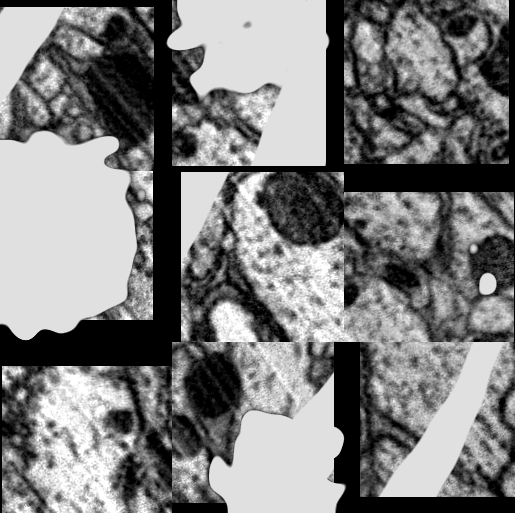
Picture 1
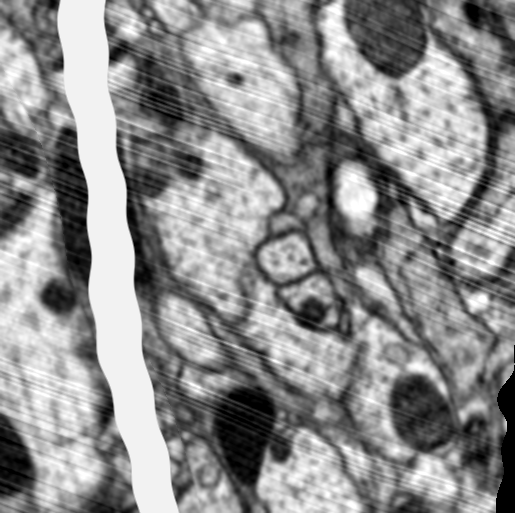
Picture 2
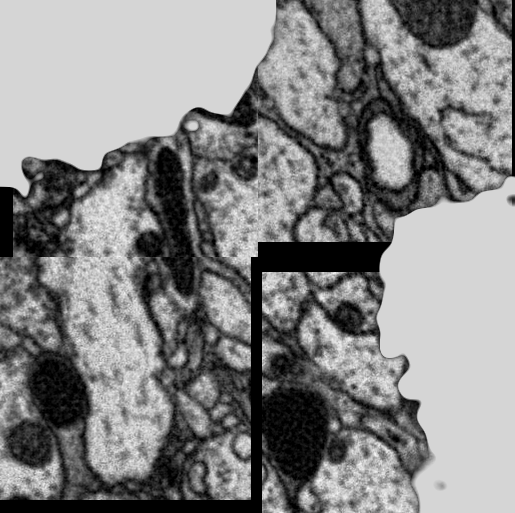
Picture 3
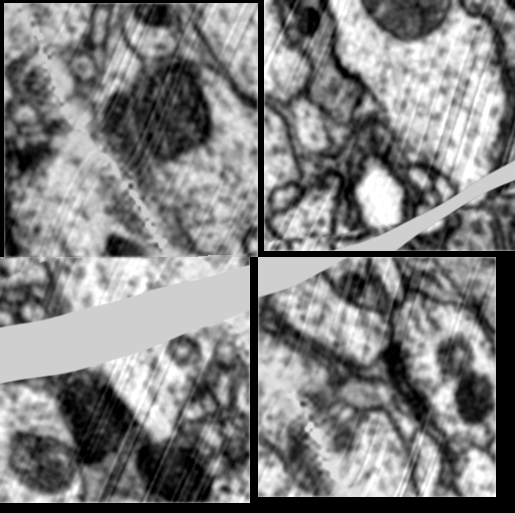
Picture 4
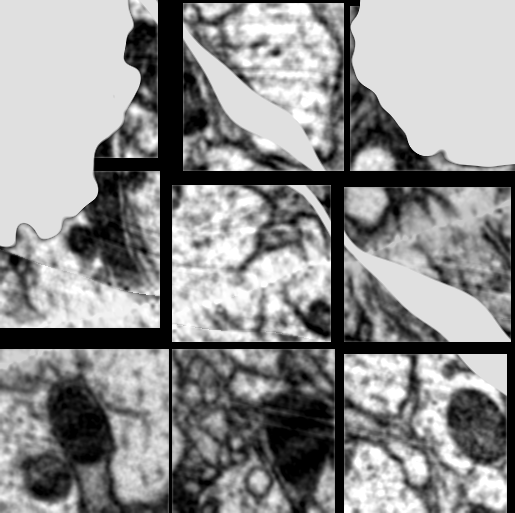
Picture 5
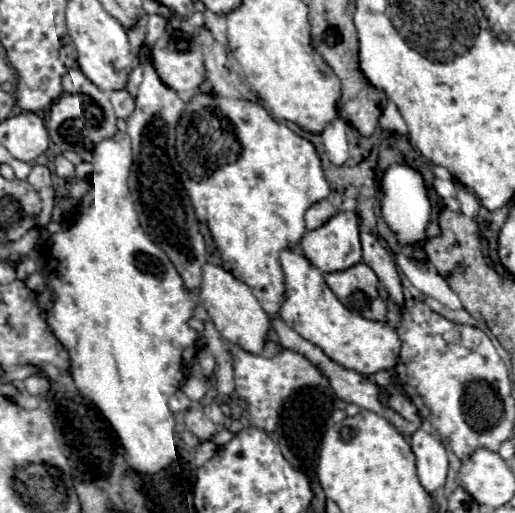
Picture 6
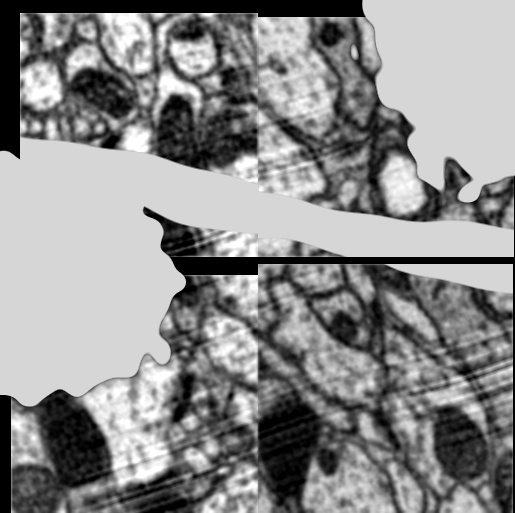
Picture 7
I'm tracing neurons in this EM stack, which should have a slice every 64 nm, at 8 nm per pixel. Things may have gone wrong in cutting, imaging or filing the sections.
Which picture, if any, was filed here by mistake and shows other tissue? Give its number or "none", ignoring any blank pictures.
none

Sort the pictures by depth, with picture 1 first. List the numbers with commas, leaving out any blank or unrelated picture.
1, 3, 5, 2, 7, 6, 4

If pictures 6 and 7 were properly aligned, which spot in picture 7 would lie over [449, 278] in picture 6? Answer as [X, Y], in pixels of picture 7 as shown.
[431, 316]

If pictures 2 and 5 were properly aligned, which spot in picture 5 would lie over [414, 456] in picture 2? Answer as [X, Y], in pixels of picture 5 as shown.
[473, 469]

